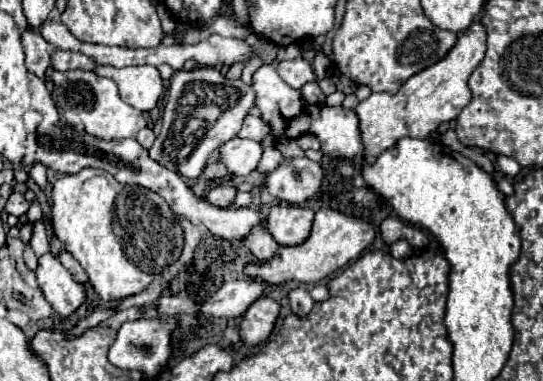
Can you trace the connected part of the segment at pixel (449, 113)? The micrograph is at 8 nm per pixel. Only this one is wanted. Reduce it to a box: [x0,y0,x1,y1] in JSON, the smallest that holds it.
[354,22,486,164]

